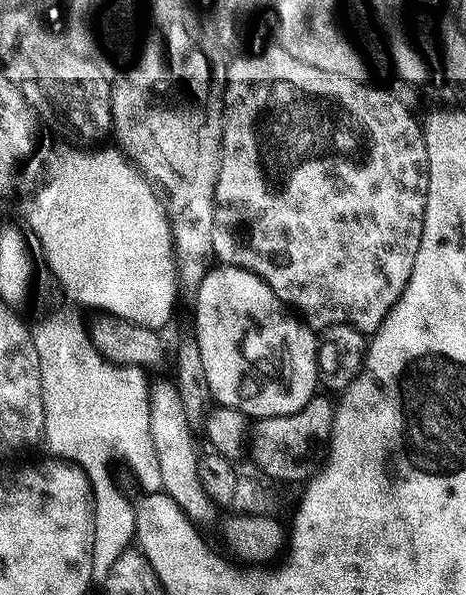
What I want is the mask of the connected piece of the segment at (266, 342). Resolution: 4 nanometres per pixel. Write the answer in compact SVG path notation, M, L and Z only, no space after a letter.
M216 264L195 287L196 334L194 341L202 352L208 393L221 407L236 409L249 419L290 416L298 412L318 390L316 377L317 335L254 272L237 266Z

